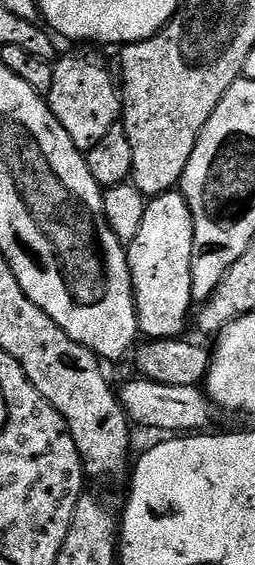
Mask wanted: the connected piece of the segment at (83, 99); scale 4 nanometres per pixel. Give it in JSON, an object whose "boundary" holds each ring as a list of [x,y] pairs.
{"boundary":[[[79,49],[83,51],[71,51],[68,55],[60,54],[53,63],[53,85],[49,89],[46,101],[51,106],[53,117],[61,121],[61,129],[69,133],[69,138],[73,145],[81,152],[88,152],[93,149],[93,145],[98,145],[105,138],[105,133],[113,129],[115,123],[121,119],[121,95],[117,90],[117,83],[111,80],[111,71],[107,68],[107,63],[98,55],[95,49]]]}

